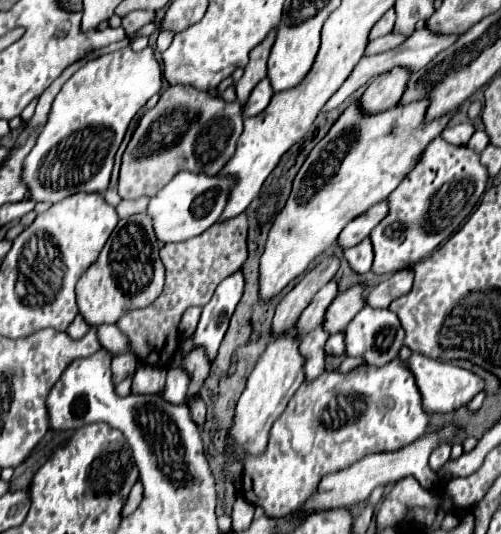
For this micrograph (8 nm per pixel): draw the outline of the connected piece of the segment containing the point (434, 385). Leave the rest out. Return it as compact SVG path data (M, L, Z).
M413 352L407 360L407 366L411 368L415 380L417 380L417 386L419 386L419 392L423 396L423 408L427 412L451 412L451 410L457 410L465 404L469 404L473 400L473 396L477 396L483 388L485 388L485 380L465 368L459 368L459 366L453 366L449 362L439 362L435 358L429 358L429 356L423 356L423 354L417 354Z

